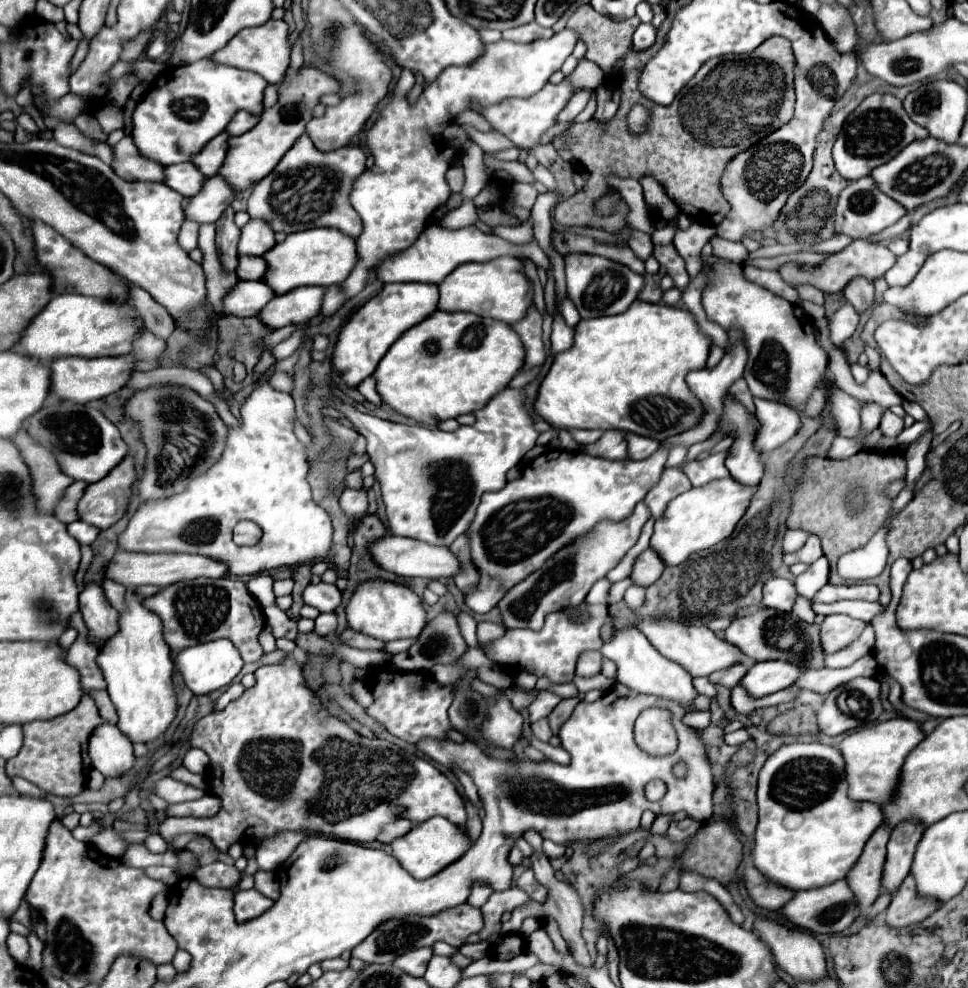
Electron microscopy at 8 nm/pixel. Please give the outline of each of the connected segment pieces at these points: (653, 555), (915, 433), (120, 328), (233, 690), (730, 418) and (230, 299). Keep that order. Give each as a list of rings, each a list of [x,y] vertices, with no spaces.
[[[647,548],[645,552],[639,554],[639,558],[637,558],[635,566],[633,566],[631,578],[639,586],[649,586],[663,574],[663,570],[665,570],[665,564],[661,562],[659,554],[655,550]]]
[[[915,422],[911,428],[905,428],[899,436],[897,436],[897,442],[899,444],[911,444],[911,442],[917,442],[925,432],[933,430],[933,422]]]
[[[61,292],[53,296],[53,300],[41,310],[41,314],[37,314],[37,318],[33,318],[15,350],[21,350],[39,360],[49,360],[53,356],[123,356],[131,352],[137,326],[143,326],[143,318],[131,300],[109,302],[103,298]]]
[[[231,684],[223,694],[221,694],[221,698],[217,700],[217,710],[221,710],[225,704],[229,704],[231,700],[237,700],[241,694],[243,694],[243,686],[241,684]]]
[[[725,394],[725,402],[723,402],[723,414],[721,414],[721,424],[717,424],[717,430],[713,434],[721,434],[721,436],[731,436],[733,444],[727,450],[727,458],[725,458],[725,466],[731,472],[731,476],[737,482],[743,482],[745,486],[757,486],[761,476],[763,476],[763,460],[761,460],[761,452],[757,452],[755,448],[755,432],[759,428],[759,422],[755,418],[753,412],[749,412],[739,400],[735,400],[731,394]]]
[[[237,282],[237,286],[225,296],[223,306],[229,316],[257,316],[275,298],[273,288],[267,282]]]

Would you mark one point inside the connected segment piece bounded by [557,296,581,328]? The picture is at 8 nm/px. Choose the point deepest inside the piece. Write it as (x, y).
(565, 307)

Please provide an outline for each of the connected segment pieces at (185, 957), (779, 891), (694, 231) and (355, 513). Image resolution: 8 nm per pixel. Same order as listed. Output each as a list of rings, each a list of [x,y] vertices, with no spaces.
[[[177,950],[177,954],[175,954],[175,958],[173,958],[171,964],[175,966],[177,972],[183,972],[183,970],[189,968],[189,964],[191,964],[191,956],[189,956],[185,950]]]
[[[755,866],[747,868],[743,878],[745,878],[745,888],[753,898],[753,902],[765,910],[779,910],[795,894],[793,890],[785,890],[783,886],[769,882],[769,878],[765,878]]]
[[[693,222],[687,230],[675,228],[673,244],[675,244],[677,252],[683,256],[683,260],[687,262],[689,276],[695,276],[699,272],[699,268],[703,266],[701,248],[709,242],[709,236],[713,236],[713,234],[715,234],[715,228],[701,224],[701,222]]]
[[[345,490],[341,496],[341,508],[345,514],[349,514],[351,518],[355,518],[355,524],[359,522],[361,516],[365,516],[367,512],[367,490]]]

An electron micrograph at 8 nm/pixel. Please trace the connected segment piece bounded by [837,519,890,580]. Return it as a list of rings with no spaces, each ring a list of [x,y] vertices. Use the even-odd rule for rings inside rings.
[[[890,519],[869,540],[867,546],[857,548],[839,558],[839,564],[837,564],[839,576],[843,576],[847,580],[867,580],[867,578],[875,578],[883,572],[883,568],[887,564],[887,556],[889,556],[886,540],[889,523]]]

